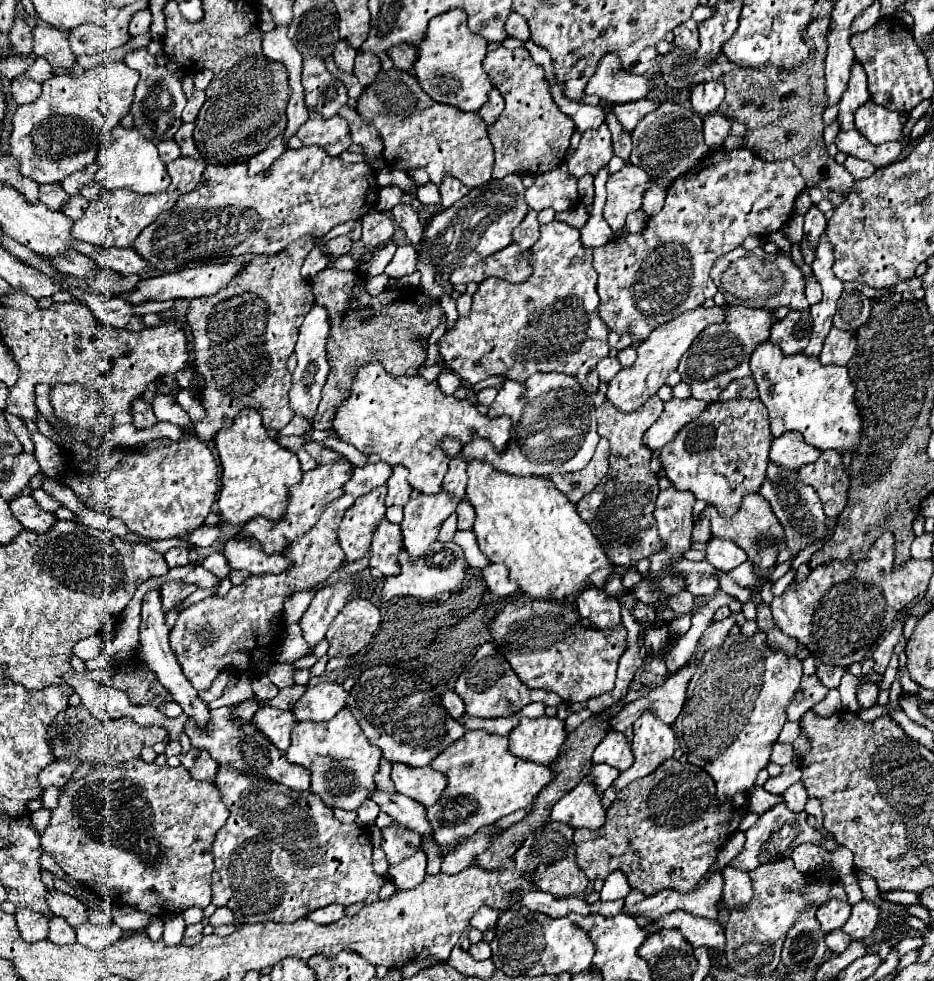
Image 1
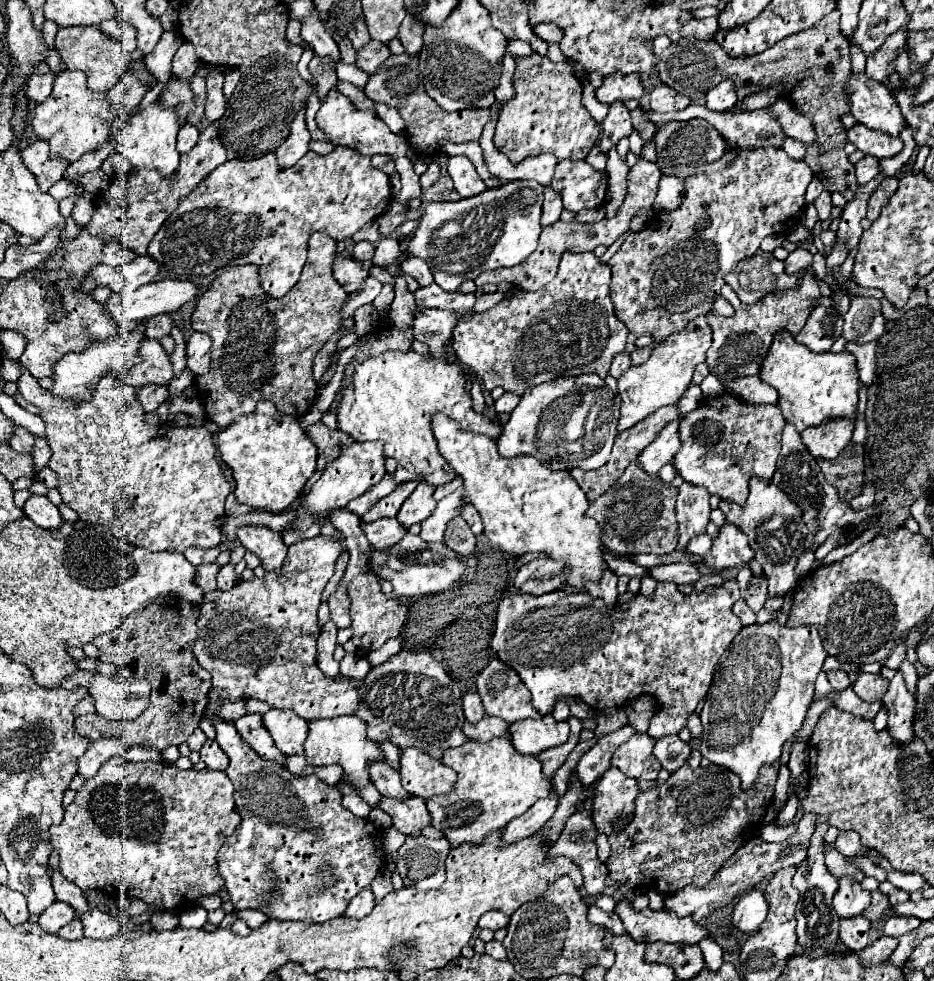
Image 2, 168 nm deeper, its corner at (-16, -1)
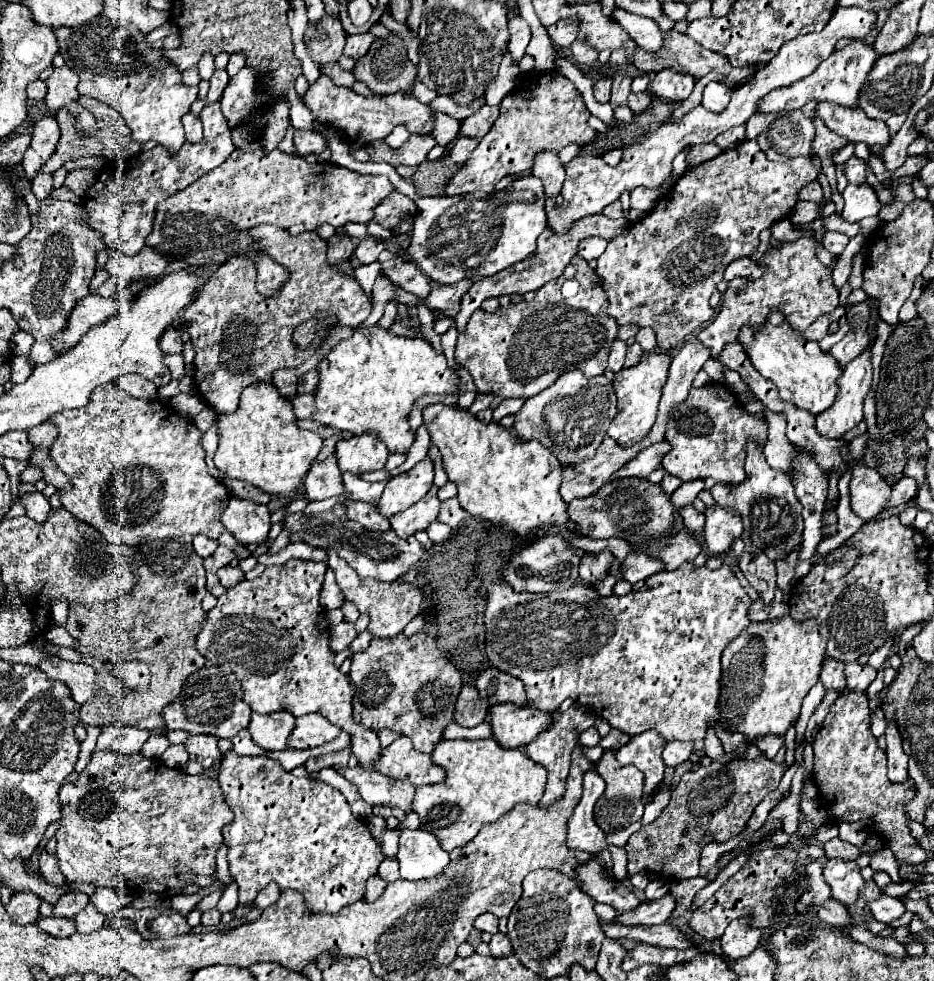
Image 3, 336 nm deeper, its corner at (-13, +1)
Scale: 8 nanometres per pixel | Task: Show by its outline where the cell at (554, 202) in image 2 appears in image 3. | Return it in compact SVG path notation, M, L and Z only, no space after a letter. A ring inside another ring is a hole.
M539 152L535 156L535 164L533 164L531 174L543 180L547 198L559 196L563 180L565 180L565 168L555 152Z

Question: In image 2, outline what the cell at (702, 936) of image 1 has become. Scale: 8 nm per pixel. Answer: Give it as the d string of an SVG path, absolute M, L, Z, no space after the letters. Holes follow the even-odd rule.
M620 900L614 908L614 912L624 922L624 928L628 934L634 934L634 938L644 938L648 942L682 942L682 944L698 944L702 938L706 938L710 932L696 924L690 916L676 916L672 910L650 910L644 908L640 912L632 910L632 904L628 900Z

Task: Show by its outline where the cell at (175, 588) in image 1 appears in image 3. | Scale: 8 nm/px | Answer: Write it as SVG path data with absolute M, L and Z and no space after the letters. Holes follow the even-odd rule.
M219 546L219 548L209 556L209 558L205 558L205 560L203 560L205 570L207 570L207 572L217 572L221 566L229 564L233 556L235 556L235 554L233 554L231 550L227 550L225 546Z

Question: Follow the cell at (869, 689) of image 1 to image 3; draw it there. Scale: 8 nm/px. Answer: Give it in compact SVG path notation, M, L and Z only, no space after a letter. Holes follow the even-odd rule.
M849 662L845 666L845 676L847 676L847 688L853 690L867 690L869 684L875 680L877 676L877 670L871 668L869 664L859 664L859 662Z

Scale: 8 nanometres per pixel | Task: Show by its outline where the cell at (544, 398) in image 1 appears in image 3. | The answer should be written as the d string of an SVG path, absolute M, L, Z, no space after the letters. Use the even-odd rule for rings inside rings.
M573 370L561 374L549 388L525 400L521 412L515 414L515 432L521 440L537 440L549 448L555 458L569 466L581 458L593 456L597 444L605 438L605 428L613 420L617 398L611 380L603 374L587 378L583 372Z

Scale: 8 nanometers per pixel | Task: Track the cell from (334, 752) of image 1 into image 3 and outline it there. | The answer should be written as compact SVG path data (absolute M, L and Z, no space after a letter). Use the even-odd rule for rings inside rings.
M307 714L307 716L301 716L295 720L293 736L289 736L289 746L297 748L297 750L317 748L325 742L331 742L339 732L341 732L341 728L337 728L329 720L325 720L317 714Z

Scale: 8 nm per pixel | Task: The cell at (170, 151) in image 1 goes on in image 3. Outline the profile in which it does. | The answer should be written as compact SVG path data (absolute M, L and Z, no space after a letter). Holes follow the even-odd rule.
M185 114L183 116L183 126L185 126L185 138L189 140L189 142L201 142L201 138L203 138L203 124L201 124L201 120L199 120L199 116L195 116L195 114Z

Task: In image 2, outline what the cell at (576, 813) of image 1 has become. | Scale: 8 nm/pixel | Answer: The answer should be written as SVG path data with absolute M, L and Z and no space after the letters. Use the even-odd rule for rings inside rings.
M610 768L596 784L592 798L592 822L598 832L610 836L622 830L634 814L634 798L638 794L636 780Z

